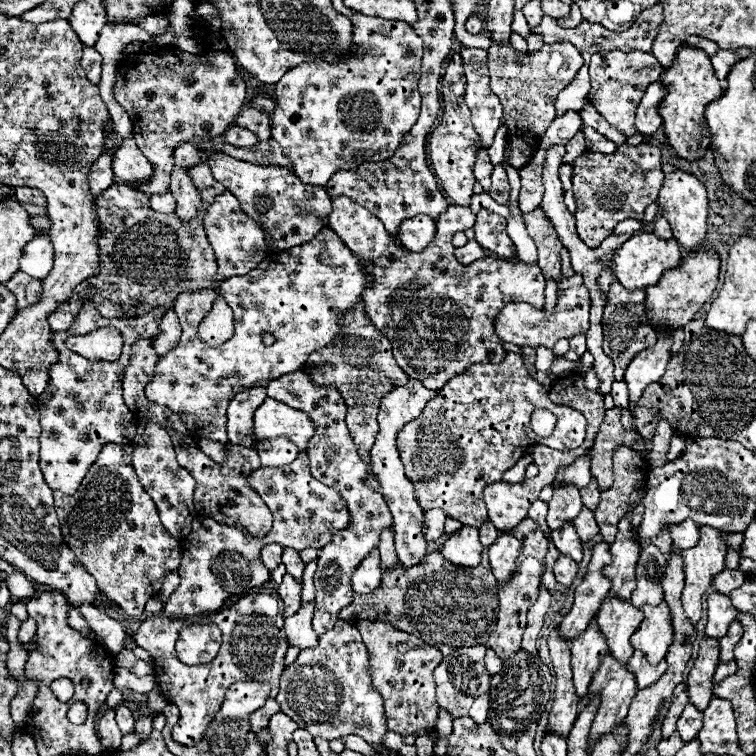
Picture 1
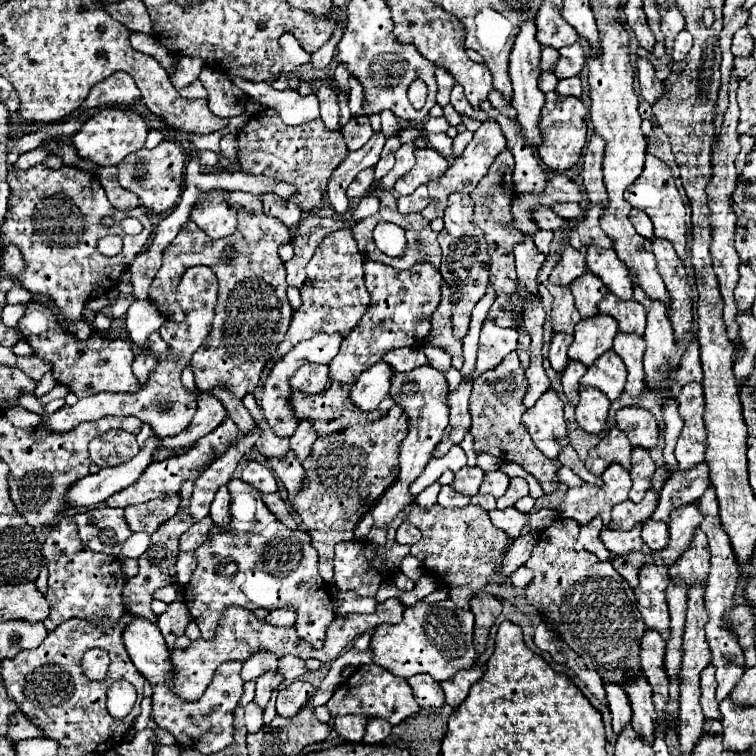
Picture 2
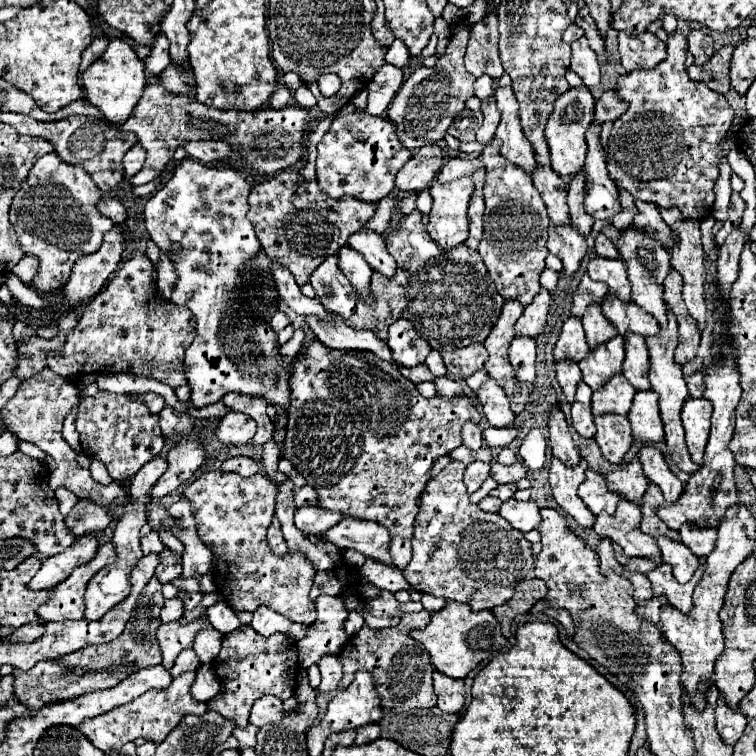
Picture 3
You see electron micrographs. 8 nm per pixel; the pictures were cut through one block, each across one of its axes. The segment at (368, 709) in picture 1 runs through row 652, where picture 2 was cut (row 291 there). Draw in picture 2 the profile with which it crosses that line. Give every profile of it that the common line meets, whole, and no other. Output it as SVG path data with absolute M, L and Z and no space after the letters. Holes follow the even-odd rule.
M352 226L336 230L320 242L316 254L312 256L312 260L306 266L310 284L300 288L302 304L298 310L294 310L290 328L288 328L284 340L278 344L274 356L270 358L268 364L276 364L298 342L308 340L318 332L326 332L326 334L338 332L342 338L346 338L352 332L352 328L360 322L362 314L366 312L366 308L370 304L370 294L364 286L364 276L362 276L362 262L364 262L364 256L356 248L356 240L352 236Z

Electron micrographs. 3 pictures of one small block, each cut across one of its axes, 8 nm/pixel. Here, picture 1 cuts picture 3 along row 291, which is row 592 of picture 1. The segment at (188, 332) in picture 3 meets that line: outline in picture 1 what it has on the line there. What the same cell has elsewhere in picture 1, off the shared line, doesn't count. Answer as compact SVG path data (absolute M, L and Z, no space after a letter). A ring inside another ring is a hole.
M104 444L98 460L90 466L76 494L68 496L60 490L54 490L54 504L58 508L58 518L66 544L76 554L76 560L82 562L82 566L88 570L88 574L96 578L100 592L116 602L128 616L140 616L144 612L144 604L154 598L156 592L160 592L160 580L164 578L164 572L178 570L182 558L182 542L170 538L168 532L164 532L152 498L142 490L142 484L138 482L132 468L132 446Z

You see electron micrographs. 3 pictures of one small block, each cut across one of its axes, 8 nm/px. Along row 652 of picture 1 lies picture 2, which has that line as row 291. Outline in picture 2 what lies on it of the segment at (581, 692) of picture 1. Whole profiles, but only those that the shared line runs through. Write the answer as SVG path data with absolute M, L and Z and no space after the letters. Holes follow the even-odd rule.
M586 270L580 278L576 278L570 284L570 290L576 298L576 308L580 310L582 318L590 318L598 314L598 302L606 296L608 288L604 286L604 282L594 276L590 270Z

